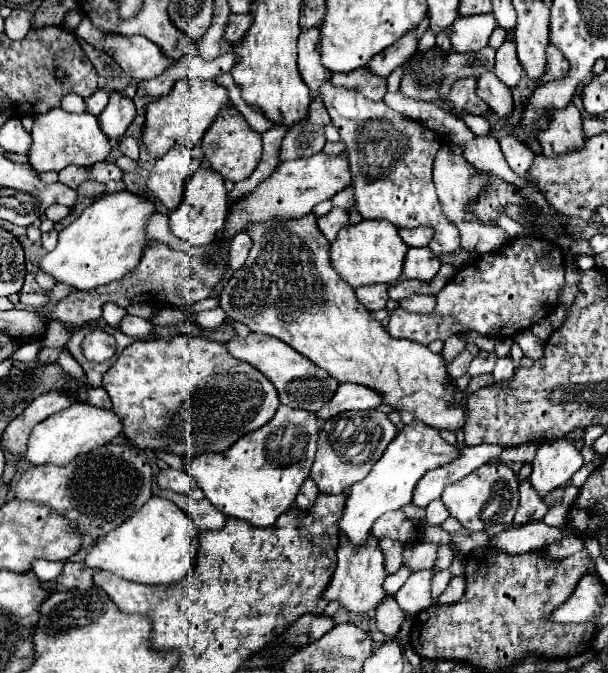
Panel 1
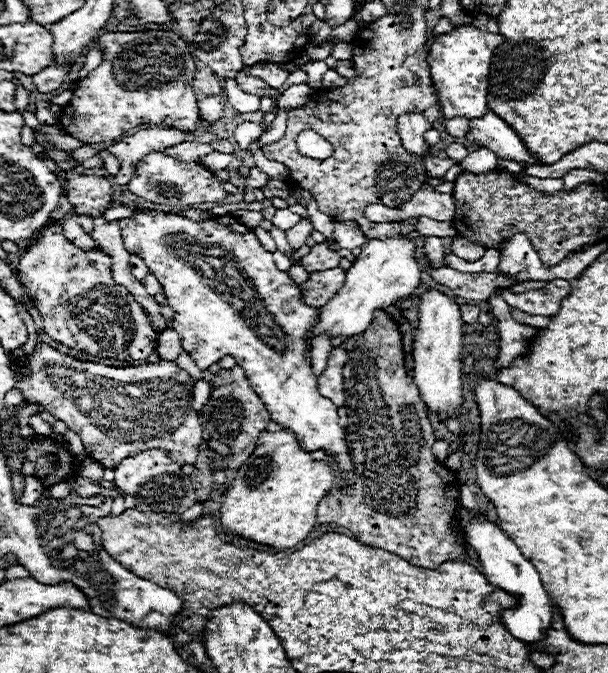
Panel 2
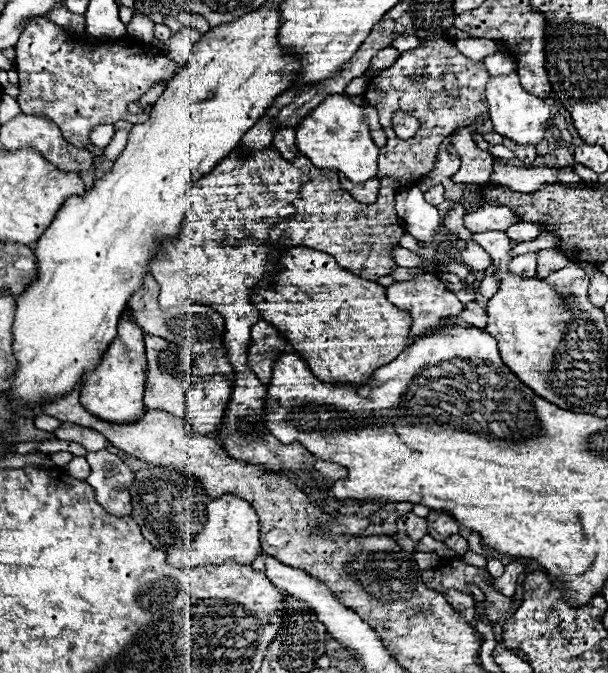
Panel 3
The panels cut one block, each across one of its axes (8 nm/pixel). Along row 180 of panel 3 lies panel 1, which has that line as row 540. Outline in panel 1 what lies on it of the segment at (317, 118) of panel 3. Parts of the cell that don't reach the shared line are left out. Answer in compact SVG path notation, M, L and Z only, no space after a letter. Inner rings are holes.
M414 420L412 424L404 426L404 430L400 430L398 436L394 438L394 444L390 444L390 448L386 448L382 458L374 464L370 474L362 482L354 484L354 488L350 488L350 494L348 494L346 506L344 506L344 514L338 522L340 530L354 544L364 544L366 536L370 534L370 528L372 528L374 520L378 520L378 516L382 516L388 510L398 510L398 508L410 504L412 492L414 492L418 480L428 470L440 468L440 466L456 460L458 456L460 456L460 448L450 446L446 440L442 440L438 430L434 430L432 426L422 424L420 420Z

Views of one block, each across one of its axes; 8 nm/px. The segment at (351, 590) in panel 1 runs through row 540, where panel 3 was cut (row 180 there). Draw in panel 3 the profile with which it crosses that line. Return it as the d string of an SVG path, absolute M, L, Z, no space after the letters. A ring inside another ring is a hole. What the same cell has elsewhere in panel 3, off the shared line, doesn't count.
M340 174L340 184L342 184L342 188L344 188L346 192L352 194L354 200L358 200L358 202L362 202L362 204L372 204L372 202L376 200L378 188L380 188L380 182L378 182L376 178L370 178L370 180L366 180L366 182L362 182L362 184L352 184L352 182L346 180L346 176L342 176L342 174Z

